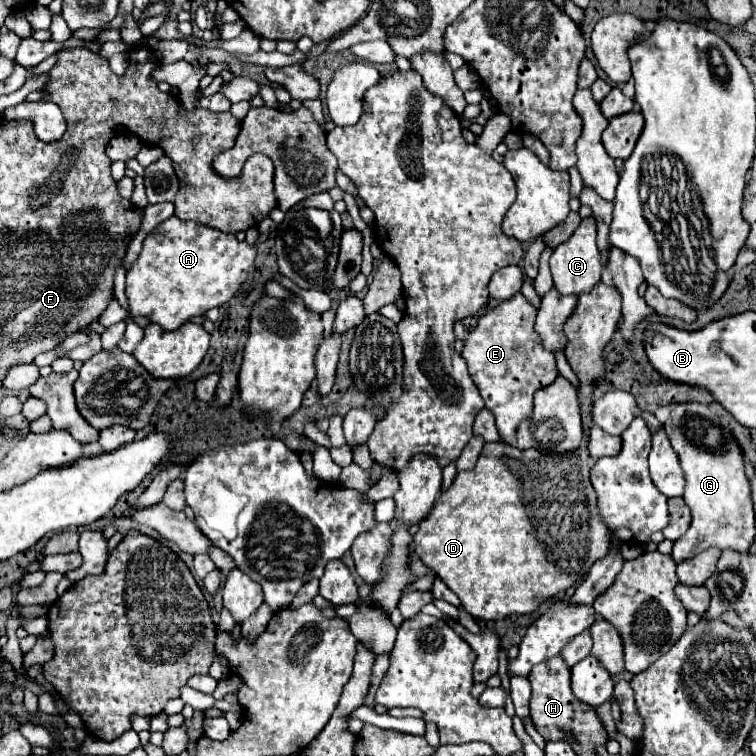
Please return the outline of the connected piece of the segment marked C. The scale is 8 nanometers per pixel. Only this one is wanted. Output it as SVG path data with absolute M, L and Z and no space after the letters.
M583 219L581 225L575 229L569 241L561 243L553 255L551 255L551 273L553 273L553 283L555 289L563 295L581 295L589 293L601 279L603 263L599 259L599 249L597 249L597 229L595 229L595 219Z

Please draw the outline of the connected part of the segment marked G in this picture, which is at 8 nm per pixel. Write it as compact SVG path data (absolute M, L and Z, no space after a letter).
M697 401L675 403L671 417L665 423L665 433L669 435L685 471L687 485L683 499L693 515L687 533L673 545L671 557L675 563L679 563L679 555L687 555L689 559L711 545L719 549L747 551L753 545L755 521L743 453L739 451L735 437L721 427L719 417L709 409L709 405L701 405Z

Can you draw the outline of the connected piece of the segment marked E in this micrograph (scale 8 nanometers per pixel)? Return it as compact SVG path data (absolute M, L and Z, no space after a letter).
M515 293L487 311L463 341L461 355L467 361L469 375L485 399L485 407L495 415L499 435L505 441L511 441L519 423L531 415L535 391L551 385L559 375L553 353L543 347L535 331L535 315L537 309L521 293Z

